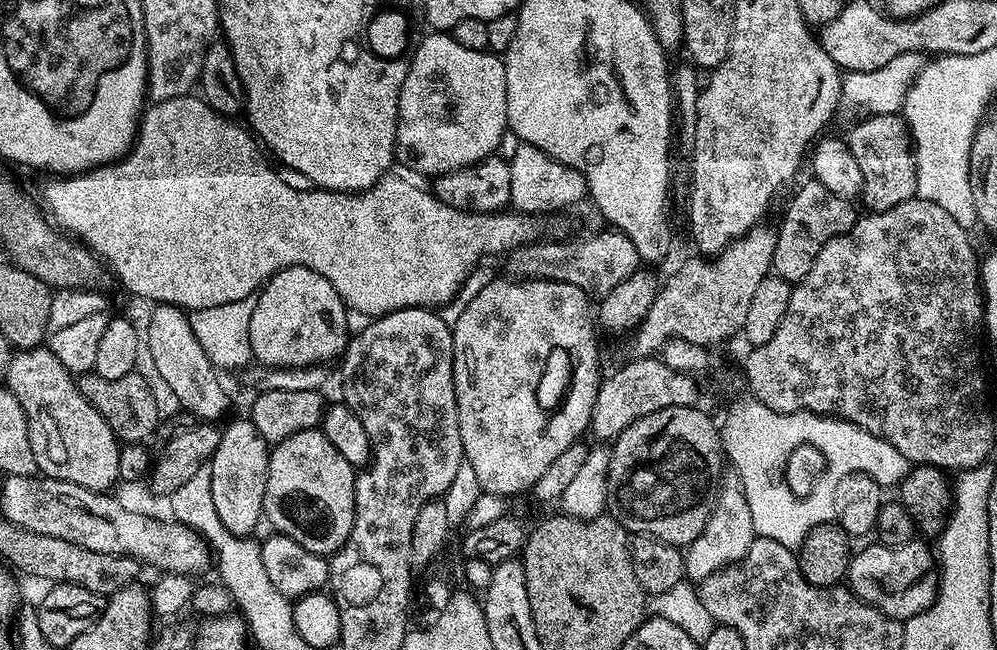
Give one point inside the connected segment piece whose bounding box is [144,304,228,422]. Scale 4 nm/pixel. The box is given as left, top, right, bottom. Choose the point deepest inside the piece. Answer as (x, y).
(177, 356)

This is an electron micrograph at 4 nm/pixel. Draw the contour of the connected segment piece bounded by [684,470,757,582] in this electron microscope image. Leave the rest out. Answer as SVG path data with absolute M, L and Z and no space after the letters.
M725 471L720 477L720 486L716 489L716 501L702 534L698 534L698 538L694 538L694 542L687 545L684 552L684 570L687 579L699 582L710 574L727 568L729 564L739 564L756 537L754 518L750 518L750 502L746 502L740 477L735 471Z

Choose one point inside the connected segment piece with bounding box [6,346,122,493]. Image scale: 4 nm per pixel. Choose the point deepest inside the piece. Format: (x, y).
(72, 442)

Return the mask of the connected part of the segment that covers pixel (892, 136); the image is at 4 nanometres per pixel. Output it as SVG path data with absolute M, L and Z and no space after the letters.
M882 114L881 116L865 115L846 133L848 149L858 161L862 170L862 190L859 199L864 200L868 212L890 210L902 202L916 196L915 158L913 145L910 143L909 127L903 115Z

